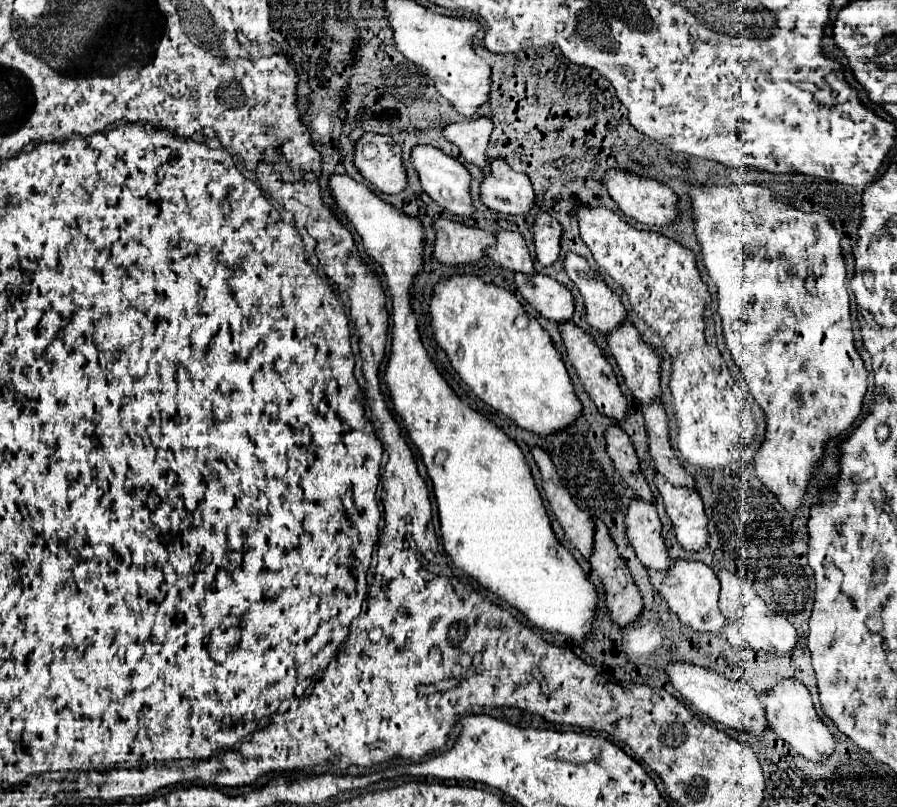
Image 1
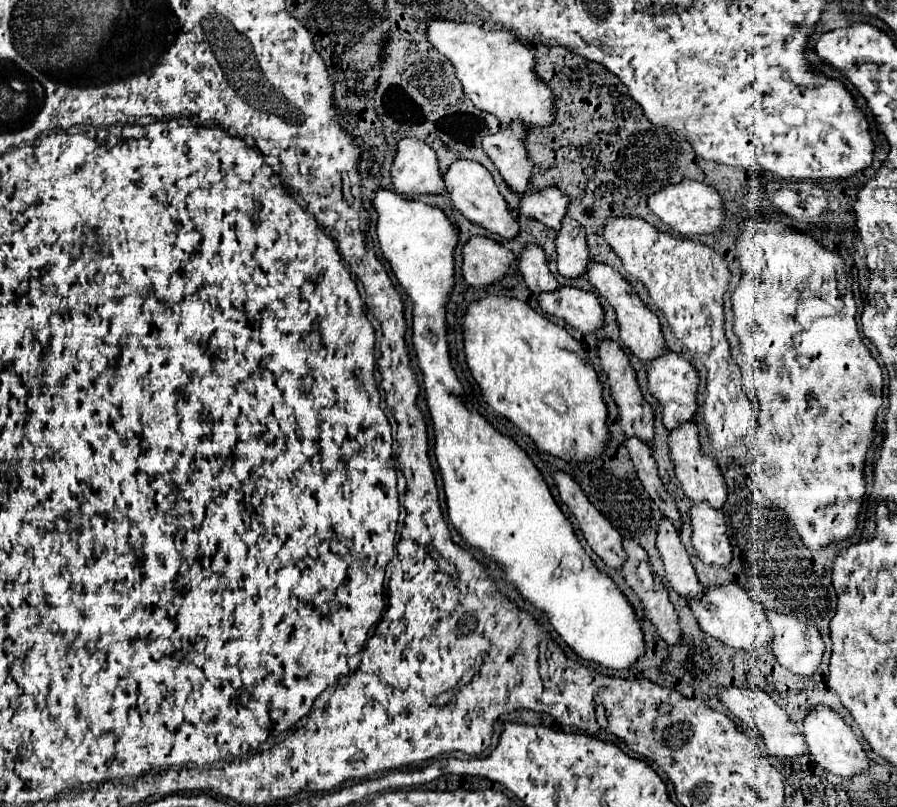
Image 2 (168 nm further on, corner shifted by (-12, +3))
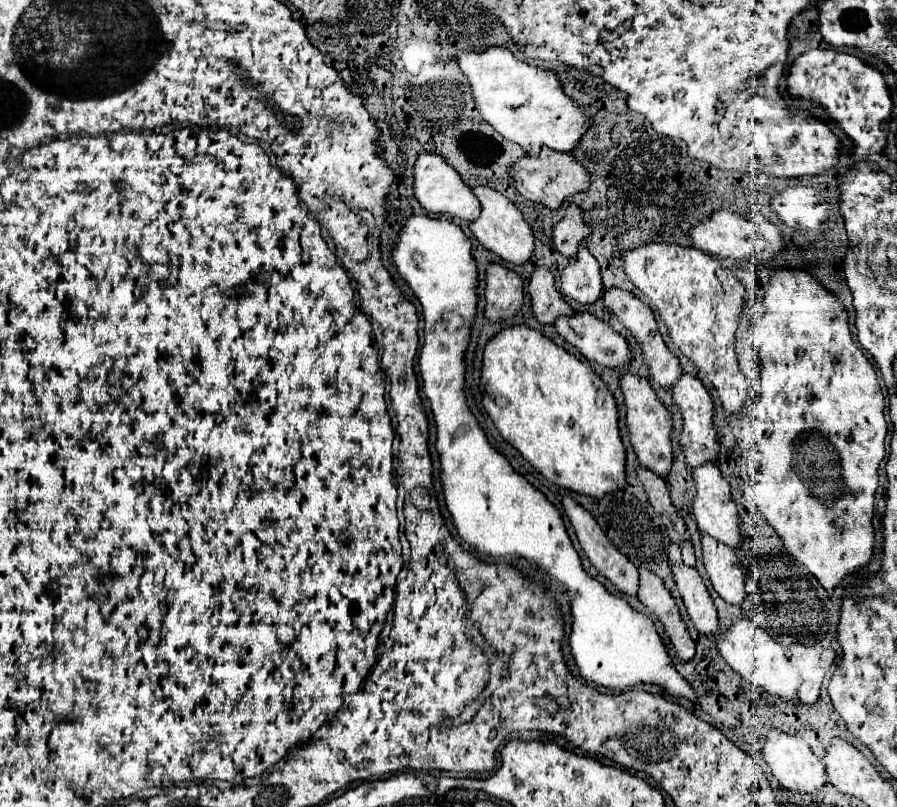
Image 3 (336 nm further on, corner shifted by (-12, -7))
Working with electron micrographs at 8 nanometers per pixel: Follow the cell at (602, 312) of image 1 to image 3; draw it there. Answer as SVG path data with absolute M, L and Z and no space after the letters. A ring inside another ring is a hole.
M608 289L604 293L604 303L606 307L620 319L620 323L634 335L634 339L642 345L642 351L644 351L644 363L648 365L650 369L650 377L654 383L662 385L662 387L672 387L678 377L682 377L682 367L680 367L680 361L676 355L670 353L670 349L666 347L660 331L658 331L658 325L656 325L656 319L654 319L654 313L652 309L642 303L636 295L632 295L630 291L622 291L622 289Z

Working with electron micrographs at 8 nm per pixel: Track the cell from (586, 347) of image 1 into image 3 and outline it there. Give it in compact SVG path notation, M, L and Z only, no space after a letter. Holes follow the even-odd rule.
M624 375L620 381L624 399L626 399L626 411L628 411L628 431L630 431L630 441L632 447L638 455L638 461L642 467L650 469L658 477L670 475L670 465L674 459L674 447L672 447L672 417L668 409L662 405L662 401L656 397L654 389L650 387L648 379L638 379L636 375Z

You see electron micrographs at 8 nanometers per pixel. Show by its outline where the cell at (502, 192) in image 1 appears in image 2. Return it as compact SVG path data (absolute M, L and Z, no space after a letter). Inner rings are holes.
M548 187L542 191L526 191L526 195L520 195L520 213L538 219L540 223L544 223L550 229L560 229L560 221L566 215L566 207L568 207L568 197L556 189L556 187Z

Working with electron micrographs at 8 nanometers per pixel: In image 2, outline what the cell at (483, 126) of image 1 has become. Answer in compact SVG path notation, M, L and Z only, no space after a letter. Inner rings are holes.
M514 121L496 135L486 135L482 139L486 155L498 167L508 187L512 187L512 191L516 193L526 191L532 175L532 163L526 157L522 137L524 137L524 125Z

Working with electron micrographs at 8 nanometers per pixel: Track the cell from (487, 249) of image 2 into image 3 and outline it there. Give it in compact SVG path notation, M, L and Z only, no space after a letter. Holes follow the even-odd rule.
M498 263L486 271L486 317L492 323L506 321L520 313L524 305L522 277Z

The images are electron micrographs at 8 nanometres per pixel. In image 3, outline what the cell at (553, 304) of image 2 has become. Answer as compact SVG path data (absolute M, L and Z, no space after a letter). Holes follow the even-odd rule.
M574 313L572 317L560 317L556 321L556 331L566 343L576 347L588 361L596 361L608 369L620 369L634 359L628 341L622 335L618 335L608 323L596 319L592 313Z

